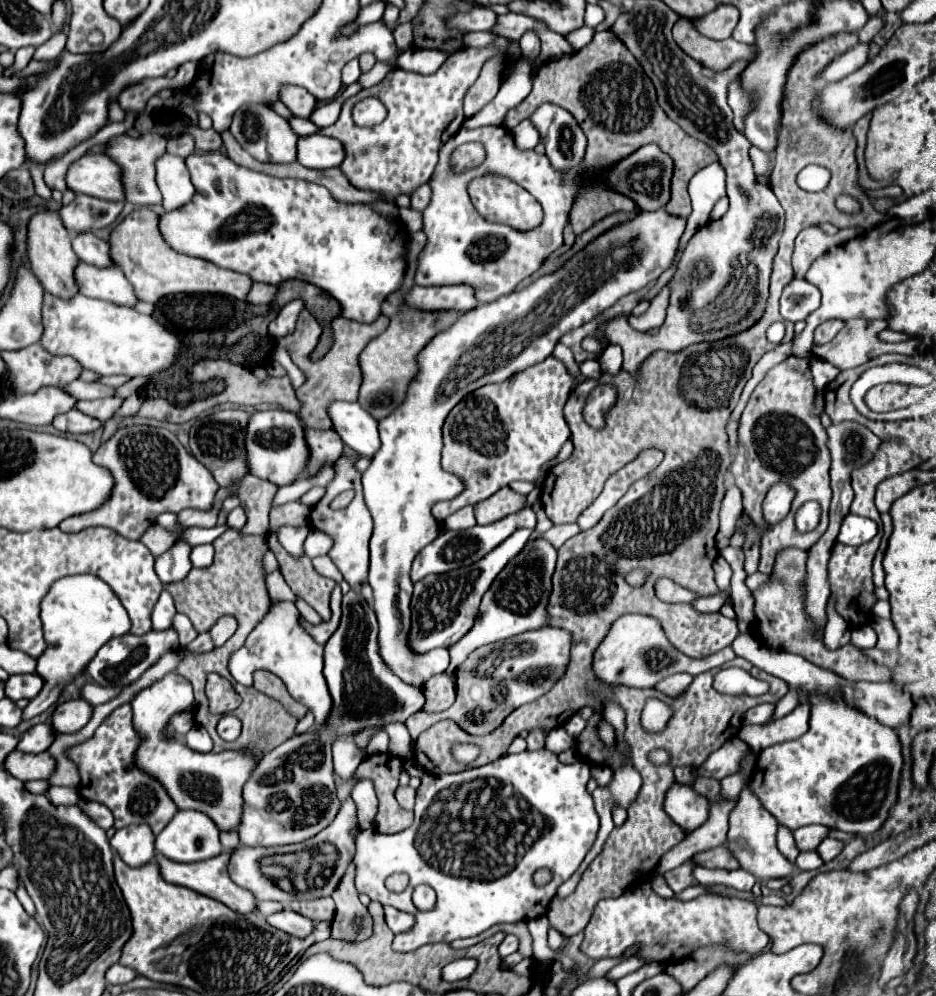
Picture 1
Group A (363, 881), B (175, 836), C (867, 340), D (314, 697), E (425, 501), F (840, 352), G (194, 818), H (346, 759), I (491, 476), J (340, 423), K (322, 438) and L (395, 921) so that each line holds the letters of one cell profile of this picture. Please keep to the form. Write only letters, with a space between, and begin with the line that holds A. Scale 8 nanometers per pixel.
A
B G
C F
D
E
H
I
J
K
L

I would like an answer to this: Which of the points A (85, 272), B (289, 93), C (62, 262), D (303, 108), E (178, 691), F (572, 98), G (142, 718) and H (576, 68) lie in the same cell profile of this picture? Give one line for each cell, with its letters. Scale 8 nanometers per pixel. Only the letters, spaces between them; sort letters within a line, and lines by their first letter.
A
B D
C
E G
F H

